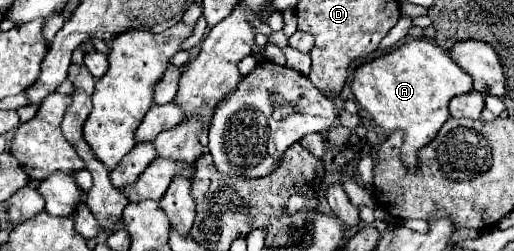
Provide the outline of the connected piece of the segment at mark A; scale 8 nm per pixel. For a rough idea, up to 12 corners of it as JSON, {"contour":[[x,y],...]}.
{"contour":[[411,39],[355,69],[357,103],[401,161],[449,119],[473,87],[439,45]]}

